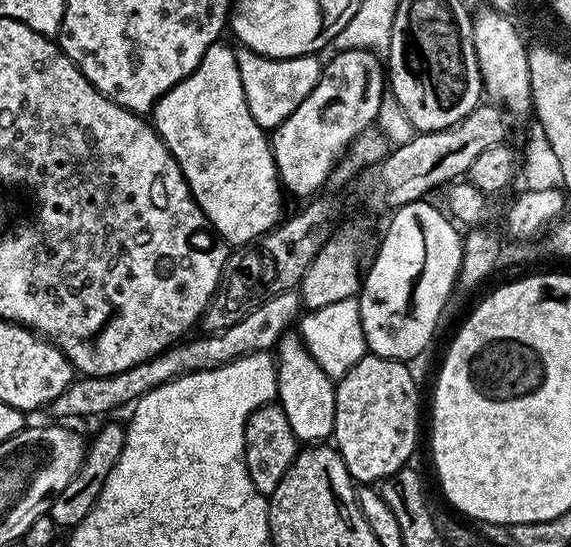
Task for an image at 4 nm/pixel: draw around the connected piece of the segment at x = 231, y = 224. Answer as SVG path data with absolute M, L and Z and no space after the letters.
M224 41L212 43L194 73L174 85L174 89L170 89L156 102L150 112L150 122L178 161L196 204L225 243L251 243L281 222L285 214L285 196L272 156L272 144L265 128L260 127L254 117L250 117L246 93L242 89L242 77L238 73L236 51L228 48Z

